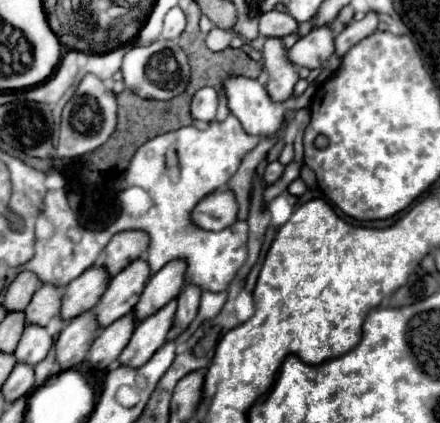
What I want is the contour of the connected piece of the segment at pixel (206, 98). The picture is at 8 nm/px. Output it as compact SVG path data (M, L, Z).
M201 88L193 96L191 114L193 114L195 120L203 120L203 122L215 120L215 114L217 114L217 90L215 88Z

